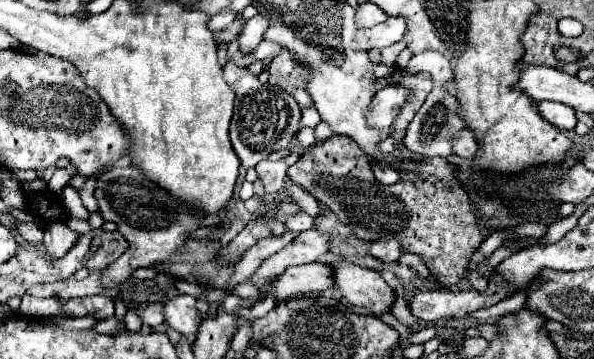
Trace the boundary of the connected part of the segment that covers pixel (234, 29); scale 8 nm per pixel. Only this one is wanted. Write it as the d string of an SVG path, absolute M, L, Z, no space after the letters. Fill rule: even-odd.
M238 16L232 24L228 24L224 30L216 32L214 34L214 40L216 40L216 46L224 46L224 44L230 44L242 30L242 16Z

